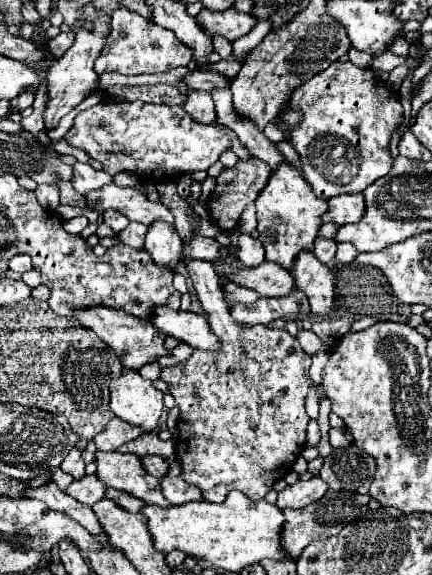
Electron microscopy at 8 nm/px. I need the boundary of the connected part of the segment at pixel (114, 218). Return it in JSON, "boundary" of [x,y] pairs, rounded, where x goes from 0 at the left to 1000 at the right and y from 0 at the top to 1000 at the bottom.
{"boundary":[[[243,369],[243,372],[238,372],[238,386],[243,386],[262,403],[271,403],[271,407],[299,390],[299,383],[285,379],[275,369],[271,369],[271,372],[266,372],[266,369]]]}

